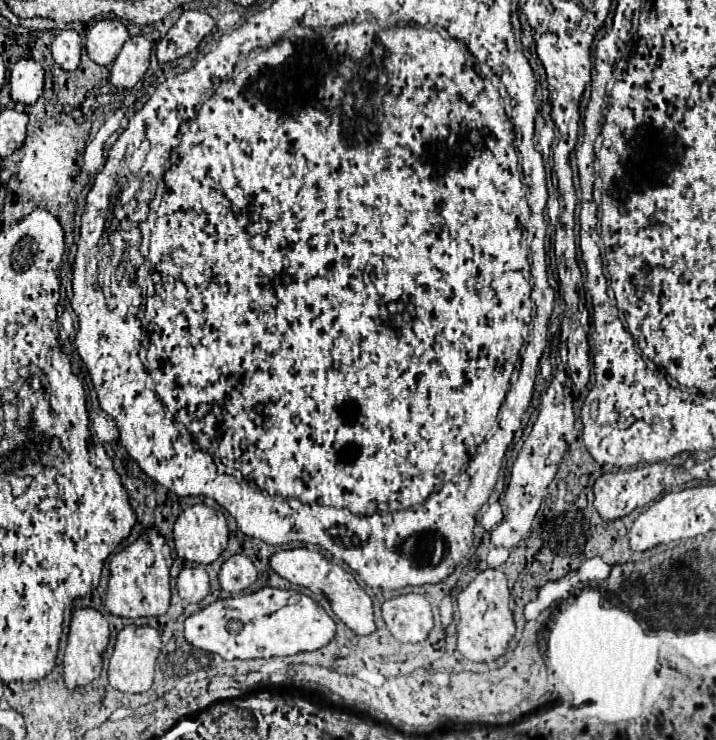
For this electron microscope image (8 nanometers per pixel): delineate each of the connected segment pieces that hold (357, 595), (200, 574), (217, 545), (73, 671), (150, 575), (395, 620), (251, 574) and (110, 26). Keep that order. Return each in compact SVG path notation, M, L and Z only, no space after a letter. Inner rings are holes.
M294 548L294 550L282 550L270 558L270 568L286 578L288 582L308 588L314 594L324 594L330 600L332 612L356 634L372 634L376 632L374 624L374 612L372 612L372 600L370 596L360 588L360 584L354 580L350 572L346 572L342 566L326 560L316 548Z
M194 566L194 568L184 568L178 574L178 582L176 582L178 594L182 600L186 602L200 602L204 596L208 596L210 592L210 580L208 580L208 572L204 570L204 566Z
M206 504L186 508L174 524L176 554L188 562L212 564L226 550L226 544L226 518Z
M78 608L72 614L70 622L70 634L68 634L68 644L64 652L64 680L68 688L78 688L86 686L92 680L96 680L102 672L102 652L106 650L110 642L110 630L108 630L108 620L94 608Z
M146 530L142 542L134 542L120 550L110 562L110 578L106 592L106 610L112 616L140 618L162 616L170 606L170 568L172 550L168 542L154 530Z
M404 594L382 604L382 616L398 642L424 642L434 620L430 604L420 594Z
M234 554L222 564L218 578L220 578L222 590L236 594L236 592L250 588L256 582L258 572L256 572L256 568L248 556Z
M98 20L86 34L86 52L96 64L108 66L128 38L130 34L120 20Z

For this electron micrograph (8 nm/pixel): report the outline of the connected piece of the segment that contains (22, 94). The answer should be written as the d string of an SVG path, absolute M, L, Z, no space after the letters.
M22 58L10 68L10 98L20 104L34 104L44 92L44 70L36 60Z

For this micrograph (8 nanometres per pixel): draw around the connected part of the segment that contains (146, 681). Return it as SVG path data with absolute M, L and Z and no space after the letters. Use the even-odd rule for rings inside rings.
M126 626L124 630L120 630L108 666L110 686L120 692L148 692L154 682L154 668L160 650L162 650L162 642L158 630L150 626Z

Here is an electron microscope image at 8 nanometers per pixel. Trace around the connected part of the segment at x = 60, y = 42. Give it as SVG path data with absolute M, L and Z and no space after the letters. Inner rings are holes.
M62 30L52 42L52 58L62 70L76 70L80 64L82 40L74 30Z

